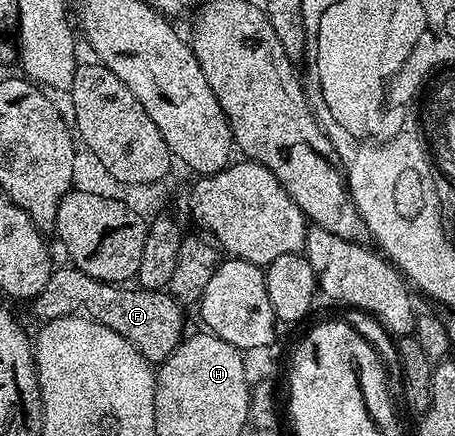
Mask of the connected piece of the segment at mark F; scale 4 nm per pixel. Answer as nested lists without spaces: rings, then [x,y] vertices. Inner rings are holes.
[[[54,269],[47,280],[43,292],[32,299],[33,314],[40,320],[50,318],[89,318],[92,322],[103,324],[132,346],[151,364],[164,362],[167,356],[177,347],[183,337],[185,322],[181,319],[182,307],[167,292],[132,288],[125,290],[124,285],[111,282],[100,282],[97,278],[87,276],[81,270]]]

